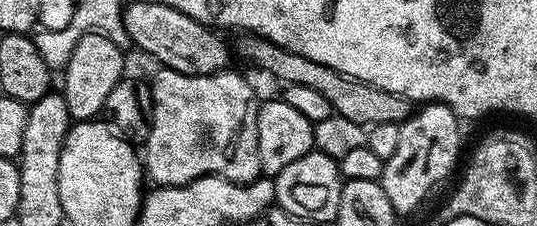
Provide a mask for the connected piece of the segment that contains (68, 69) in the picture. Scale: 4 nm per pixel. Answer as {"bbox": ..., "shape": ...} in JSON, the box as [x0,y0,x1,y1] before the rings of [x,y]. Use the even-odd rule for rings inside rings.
{"bbox":[63,32,126,121],"shape":[[[88,32],[75,42],[69,60],[63,66],[65,72],[63,95],[67,102],[70,121],[95,120],[104,113],[111,90],[115,90],[115,86],[126,75],[125,56],[121,51],[122,45],[102,32]]]}

